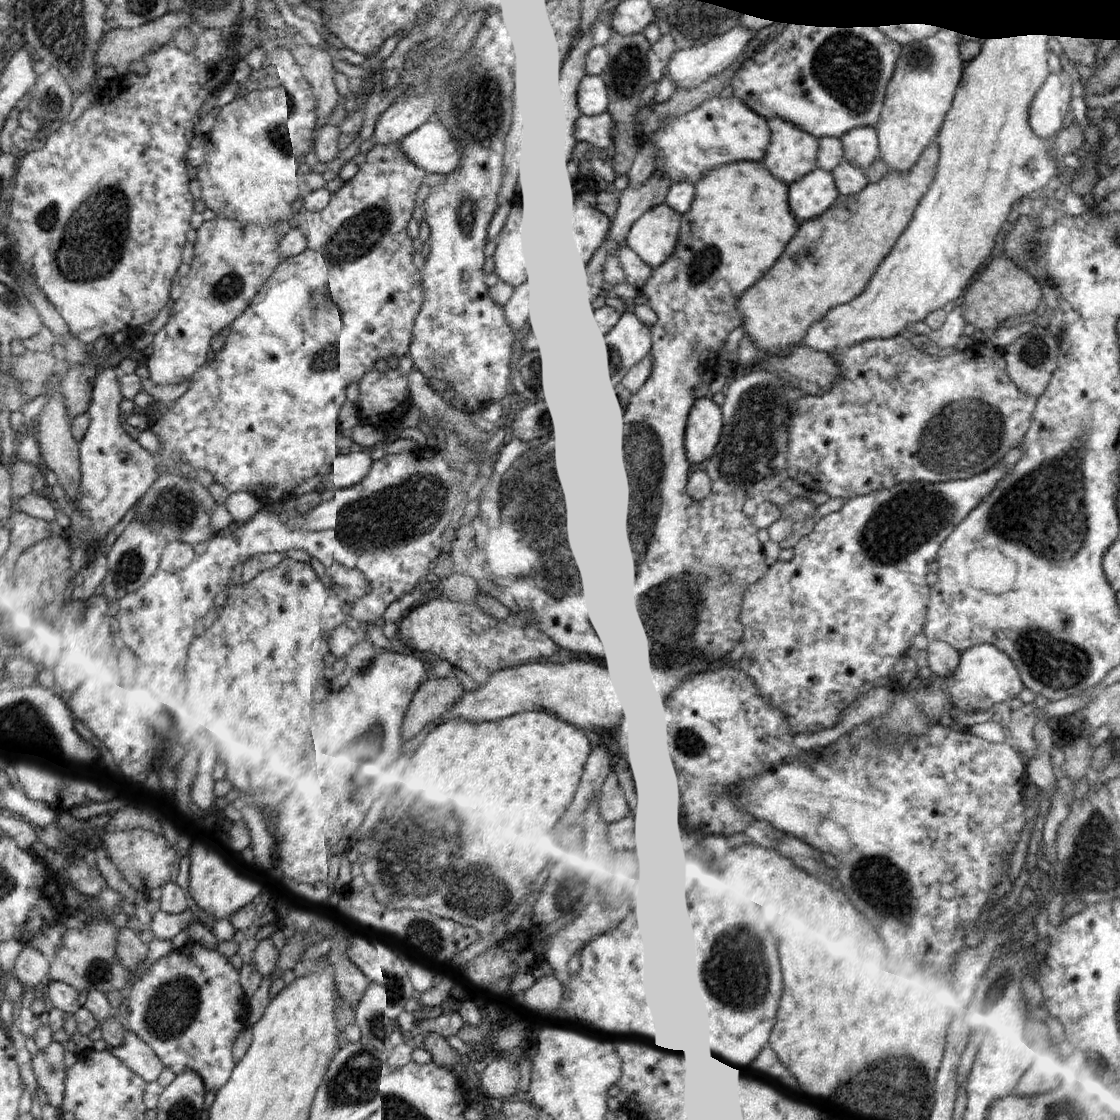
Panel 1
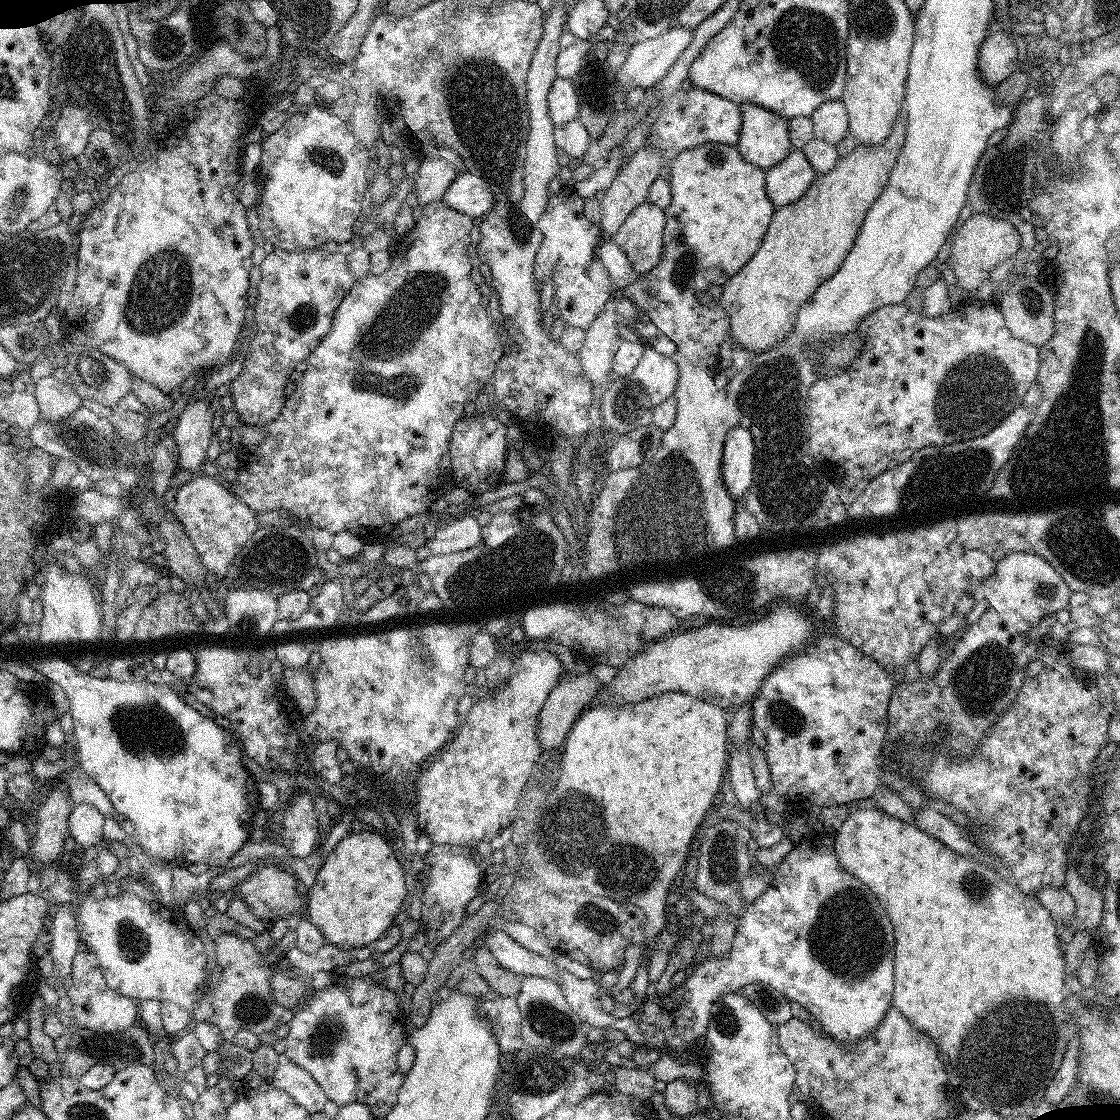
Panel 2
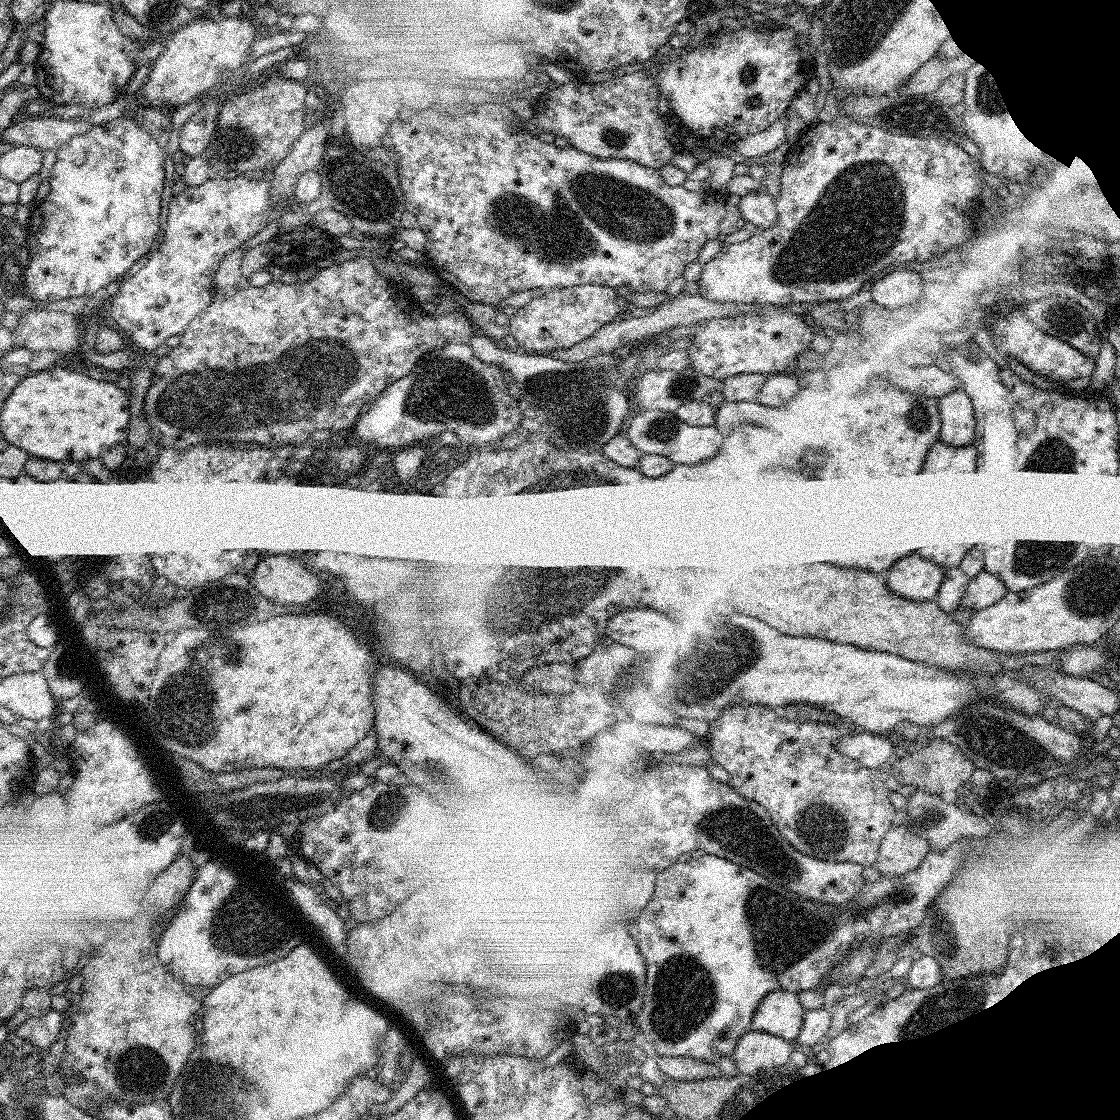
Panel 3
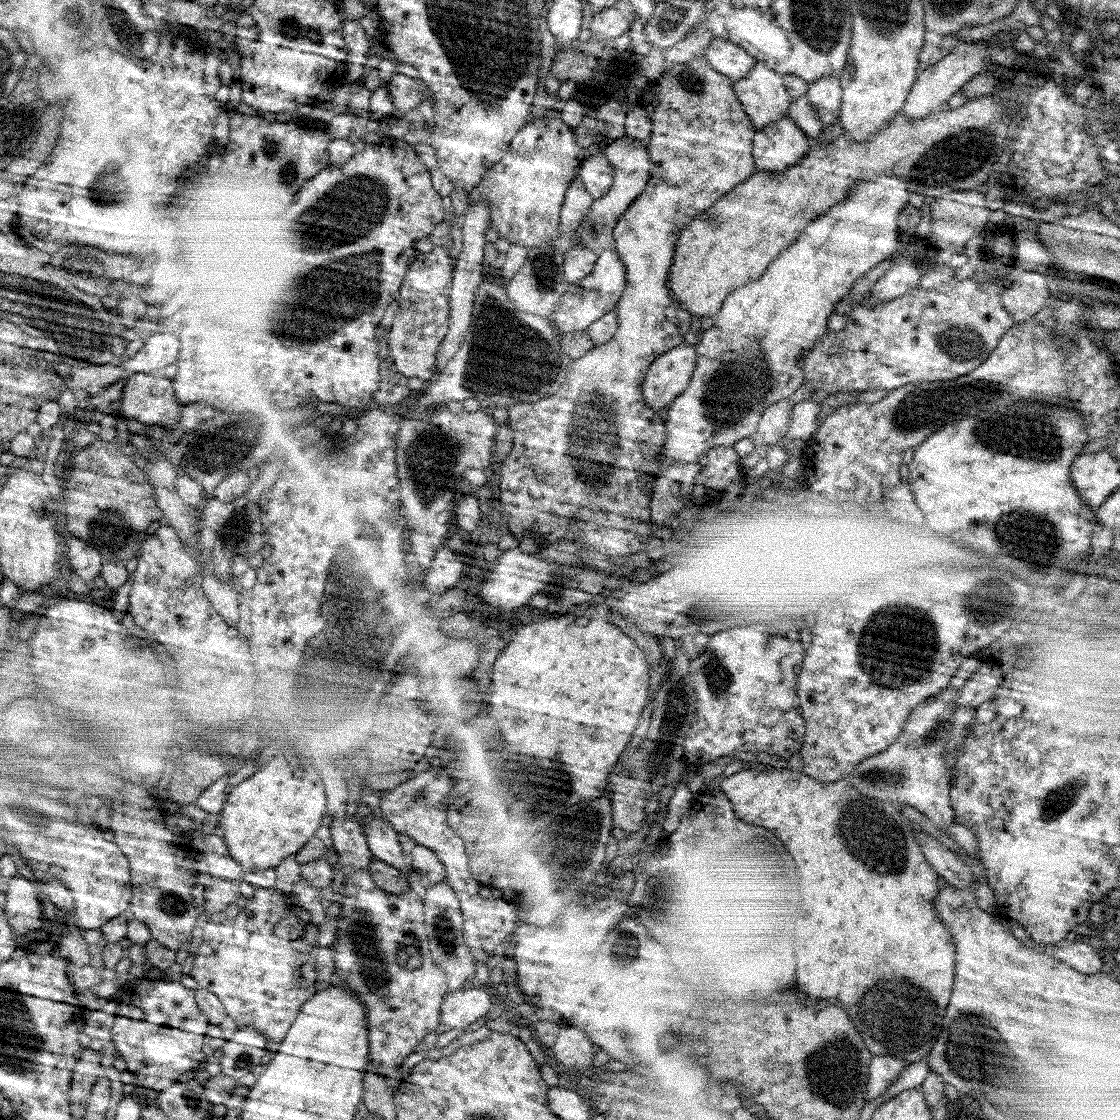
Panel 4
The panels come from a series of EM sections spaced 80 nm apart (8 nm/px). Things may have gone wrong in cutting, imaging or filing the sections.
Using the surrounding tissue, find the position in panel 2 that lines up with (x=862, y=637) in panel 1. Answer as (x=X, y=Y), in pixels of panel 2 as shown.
(x=930, y=581)

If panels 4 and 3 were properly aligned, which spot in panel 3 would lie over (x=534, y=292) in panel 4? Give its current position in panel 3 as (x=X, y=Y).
(x=645, y=396)

